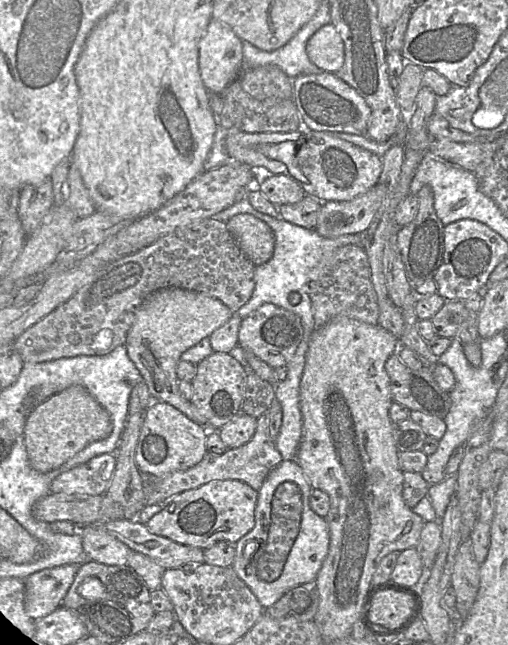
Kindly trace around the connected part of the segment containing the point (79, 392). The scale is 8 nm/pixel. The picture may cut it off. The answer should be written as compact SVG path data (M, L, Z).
M72 385L39 404L28 415L24 441L30 465L38 472L50 472L90 443L107 438L112 430L109 412L85 387Z

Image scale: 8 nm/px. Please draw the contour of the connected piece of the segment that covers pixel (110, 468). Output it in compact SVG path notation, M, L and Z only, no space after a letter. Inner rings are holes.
M113 453L95 456L57 476L50 486L50 493L100 495L104 494L113 476L116 457Z

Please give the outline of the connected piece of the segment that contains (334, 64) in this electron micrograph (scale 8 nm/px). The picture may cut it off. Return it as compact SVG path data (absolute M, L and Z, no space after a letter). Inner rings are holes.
M331 24L321 27L309 38L306 53L309 60L325 72L336 73L344 63L343 41Z

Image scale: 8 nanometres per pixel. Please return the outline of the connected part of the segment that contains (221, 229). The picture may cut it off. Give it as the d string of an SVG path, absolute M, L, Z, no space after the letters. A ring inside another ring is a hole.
M213 218L192 224L166 235L149 246L100 268L69 300L26 329L12 343L23 362L40 363L79 355L105 355L124 345L135 313L150 294L176 287L205 293L236 313L245 305L255 287L255 265L245 256L224 222Z

